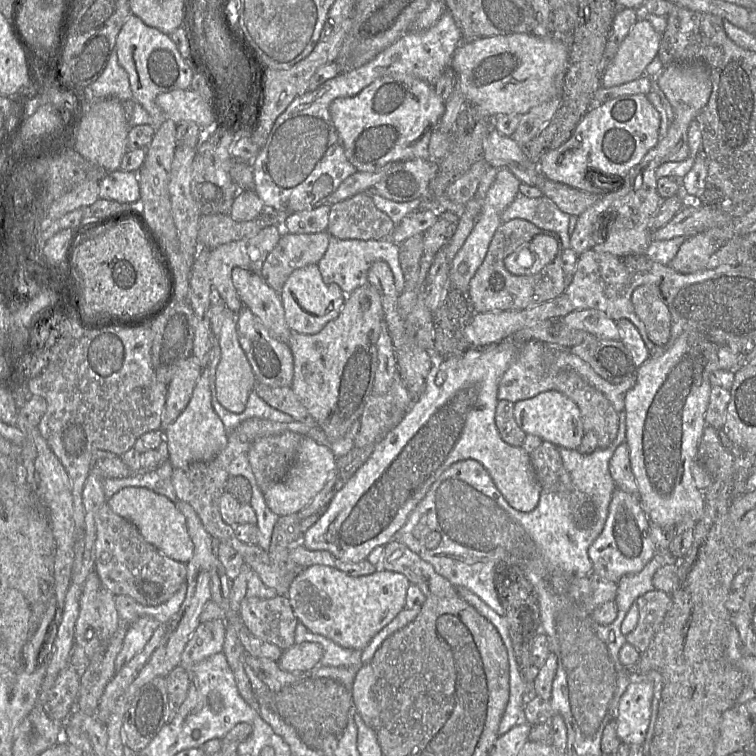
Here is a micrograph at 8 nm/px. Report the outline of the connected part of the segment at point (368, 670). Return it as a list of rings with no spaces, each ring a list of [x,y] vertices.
[[[371,663],[363,664],[356,673],[351,688],[356,711],[367,726],[376,729],[379,721],[379,708],[374,695],[376,677]]]

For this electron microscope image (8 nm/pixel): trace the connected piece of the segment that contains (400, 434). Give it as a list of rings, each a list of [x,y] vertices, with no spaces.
[[[508,338],[484,348],[472,347],[460,355],[447,357],[439,366],[432,367],[423,394],[413,401],[403,419],[375,444],[369,459],[336,493],[317,522],[303,534],[300,543],[309,550],[326,550],[336,560],[353,563],[365,560],[373,549],[385,546],[393,539],[431,485],[446,469],[468,459],[479,462],[489,472],[511,507],[521,512],[534,510],[542,488],[530,456],[521,447],[506,444],[495,423],[499,382],[520,348],[521,343]]]

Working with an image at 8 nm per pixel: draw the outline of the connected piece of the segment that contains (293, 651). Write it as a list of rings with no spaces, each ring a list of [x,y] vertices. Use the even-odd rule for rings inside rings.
[[[316,642],[295,643],[283,651],[278,664],[288,672],[310,673],[314,668],[320,666],[322,656],[323,649]]]

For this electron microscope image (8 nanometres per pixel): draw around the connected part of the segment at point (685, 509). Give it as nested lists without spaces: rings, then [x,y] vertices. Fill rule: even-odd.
[[[689,330],[682,333],[674,342],[672,347],[658,357],[649,358],[640,367],[637,368],[636,381],[634,386],[626,393],[625,397],[625,413],[626,413],[626,439],[625,442],[629,447],[629,457],[631,469],[634,474],[638,486],[638,498],[645,509],[650,522],[659,526],[676,526],[684,517],[691,517],[696,522],[700,520],[704,514],[704,497],[694,482],[691,465],[697,460],[698,445],[703,435],[705,422],[705,412],[709,404],[709,396],[711,391],[710,374],[716,370],[735,370],[743,363],[743,355],[731,351],[727,347],[719,346],[707,339],[700,332]]]

